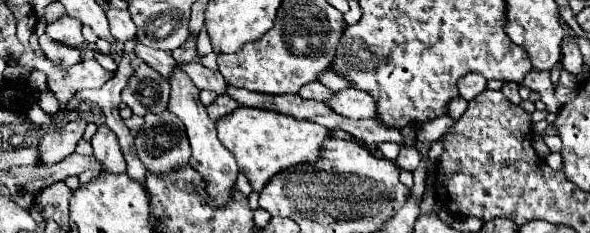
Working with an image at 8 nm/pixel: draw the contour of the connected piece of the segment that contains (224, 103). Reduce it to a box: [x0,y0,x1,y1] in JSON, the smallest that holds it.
[208,96,238,122]

